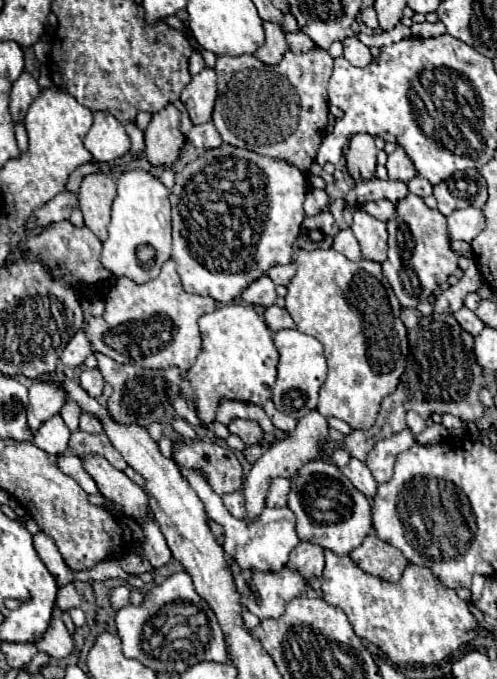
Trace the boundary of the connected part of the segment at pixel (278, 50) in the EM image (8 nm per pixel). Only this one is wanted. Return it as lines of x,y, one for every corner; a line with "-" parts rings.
265,21
263,23
265,27
265,45
261,49
255,51
255,57
267,65
277,65
283,57
283,53
287,51
287,43
285,43
285,37
283,37
283,29
277,25
277,23
271,23
271,21

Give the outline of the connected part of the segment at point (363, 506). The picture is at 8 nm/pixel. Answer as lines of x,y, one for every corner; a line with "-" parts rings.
323,459
305,463
293,477
289,509
293,509
297,517
297,535
301,541
317,541
337,555
349,555
373,531
369,499
357,491
333,463
325,463

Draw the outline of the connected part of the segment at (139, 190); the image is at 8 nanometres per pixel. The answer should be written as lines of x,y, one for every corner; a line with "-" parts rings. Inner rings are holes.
131,169
119,175
117,195
111,205
109,237
103,243
101,263
115,277
129,277
145,283
161,271
161,265
171,257
171,205
169,189
149,171

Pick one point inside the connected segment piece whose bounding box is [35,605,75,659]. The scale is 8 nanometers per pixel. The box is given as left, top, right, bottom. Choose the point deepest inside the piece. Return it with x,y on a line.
58,642

